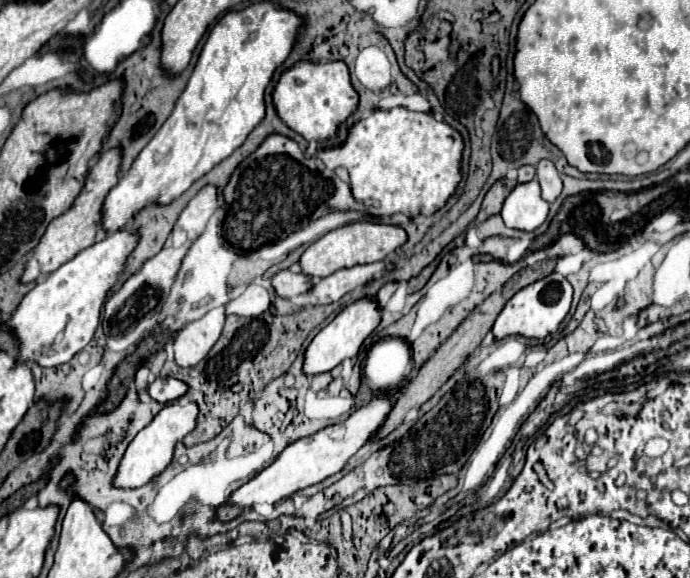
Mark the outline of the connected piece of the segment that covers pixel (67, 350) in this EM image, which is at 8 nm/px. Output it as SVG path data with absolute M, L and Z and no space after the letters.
M119 228L107 234L105 240L81 250L75 258L37 282L37 286L23 298L19 308L5 322L5 328L13 330L21 344L21 362L37 362L47 368L59 366L69 362L89 344L99 326L107 294L123 274L125 262L137 242L137 232Z

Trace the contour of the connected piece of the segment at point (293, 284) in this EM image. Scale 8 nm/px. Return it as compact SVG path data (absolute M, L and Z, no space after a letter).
M281 270L279 274L273 276L273 288L281 298L293 298L297 294L309 292L313 286L311 276L303 272L291 272L291 270Z

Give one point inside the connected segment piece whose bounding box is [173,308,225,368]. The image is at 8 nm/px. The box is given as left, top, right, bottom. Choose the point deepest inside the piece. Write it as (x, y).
(192, 344)

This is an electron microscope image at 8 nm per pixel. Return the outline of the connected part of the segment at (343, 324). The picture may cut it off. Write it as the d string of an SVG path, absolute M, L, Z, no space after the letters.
M361 298L357 302L353 302L351 306L347 306L341 314L335 316L335 320L331 324L327 324L307 346L305 350L305 360L303 360L303 372L311 378L315 374L321 372L329 372L333 370L337 364L341 364L345 358L353 358L357 356L361 344L365 342L365 338L379 326L381 322L381 312L377 308L377 300L375 298Z

